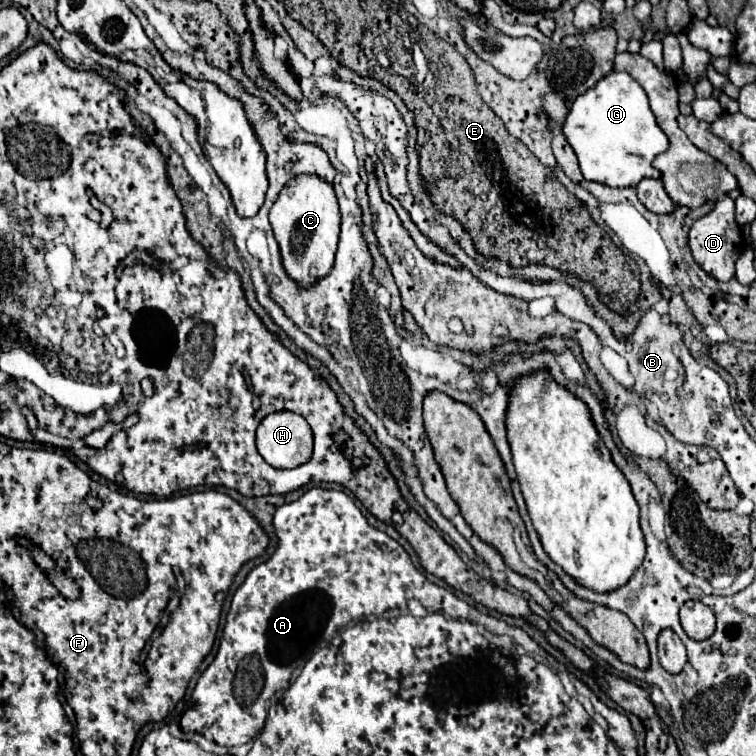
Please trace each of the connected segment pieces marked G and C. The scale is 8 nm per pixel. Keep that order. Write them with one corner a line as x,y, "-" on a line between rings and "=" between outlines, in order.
615,70
573,102
563,124
563,134
577,154
583,178
615,188
635,188
643,178
659,178
661,174
651,162
669,146
667,136
655,122
643,88
627,72
=
305,174
289,180
269,212
269,222
281,250
283,268
287,270
289,278
295,278
299,286
315,286
319,278
325,278
331,272
331,266
335,262
335,252
337,252
337,240
339,240
339,204
331,184
323,182
317,176
305,176

